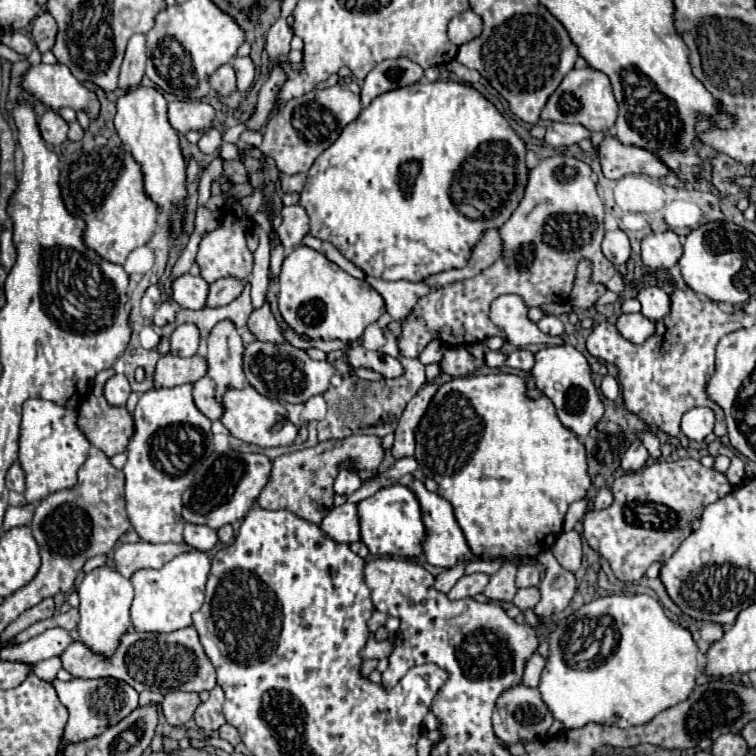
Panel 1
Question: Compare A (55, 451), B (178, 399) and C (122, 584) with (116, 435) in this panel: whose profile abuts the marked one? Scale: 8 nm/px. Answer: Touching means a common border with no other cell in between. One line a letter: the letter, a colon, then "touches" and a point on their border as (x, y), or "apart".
A: touches (80, 429)
B: touches (132, 432)
C: apart

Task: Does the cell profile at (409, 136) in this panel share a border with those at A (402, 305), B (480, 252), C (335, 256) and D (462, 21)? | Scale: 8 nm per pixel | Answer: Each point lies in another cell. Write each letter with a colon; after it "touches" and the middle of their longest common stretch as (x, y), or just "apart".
A: touches (393, 281)
B: touches (468, 258)
C: touches (339, 251)
D: apart

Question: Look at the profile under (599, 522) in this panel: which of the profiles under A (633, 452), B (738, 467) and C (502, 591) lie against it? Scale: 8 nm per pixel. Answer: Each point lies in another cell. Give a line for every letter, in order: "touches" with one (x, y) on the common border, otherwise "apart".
A: touches (636, 470)
B: touches (728, 480)
C: apart

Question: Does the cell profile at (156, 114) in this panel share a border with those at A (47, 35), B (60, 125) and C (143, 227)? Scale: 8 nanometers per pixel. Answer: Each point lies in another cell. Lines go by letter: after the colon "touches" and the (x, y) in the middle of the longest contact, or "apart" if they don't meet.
A: apart
B: apart
C: touches (142, 175)

